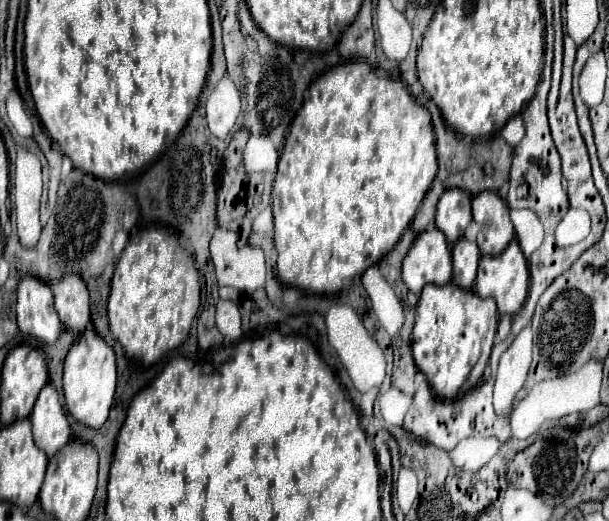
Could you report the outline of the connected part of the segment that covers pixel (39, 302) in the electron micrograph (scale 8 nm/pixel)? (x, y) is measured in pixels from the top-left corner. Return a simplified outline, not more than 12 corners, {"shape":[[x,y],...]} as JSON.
{"shape":[[45,281],[17,285],[17,325],[55,343],[63,325]]}

